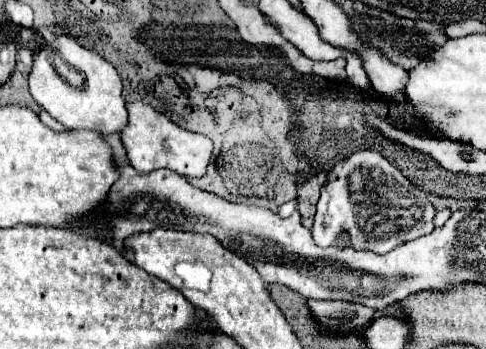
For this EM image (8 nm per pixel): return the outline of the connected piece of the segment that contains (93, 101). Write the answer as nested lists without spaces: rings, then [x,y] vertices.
[[[57,35],[55,49],[45,45],[33,55],[29,89],[35,101],[67,129],[91,129],[109,135],[119,133],[127,125],[127,109],[121,95],[123,85],[119,73],[101,55],[81,47],[67,35]]]

